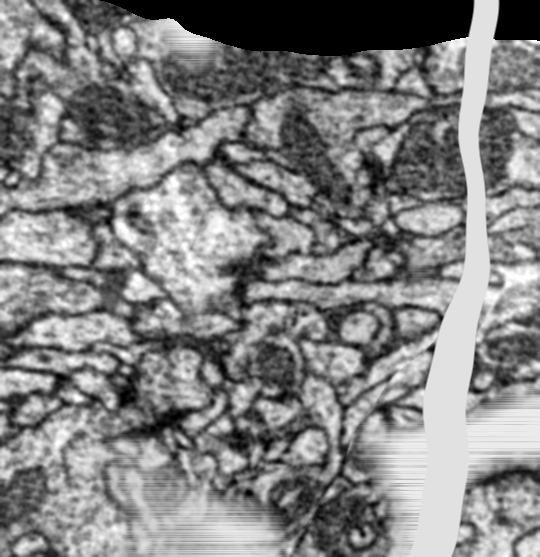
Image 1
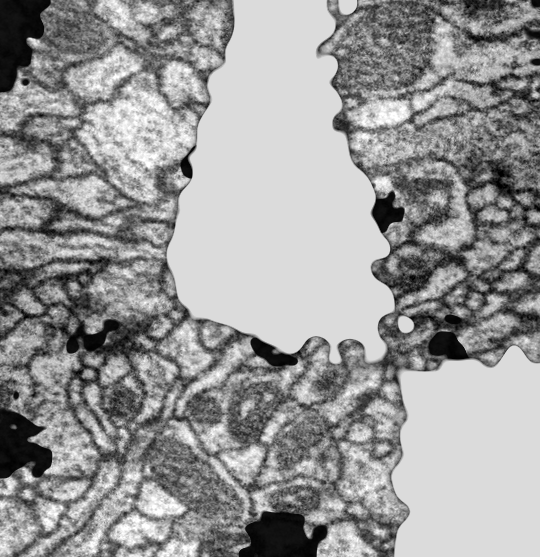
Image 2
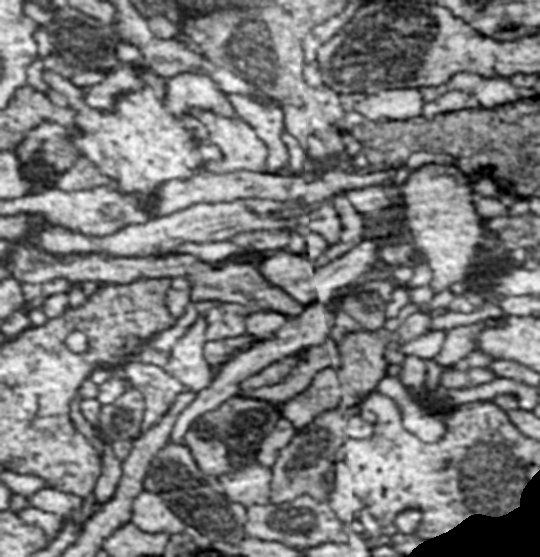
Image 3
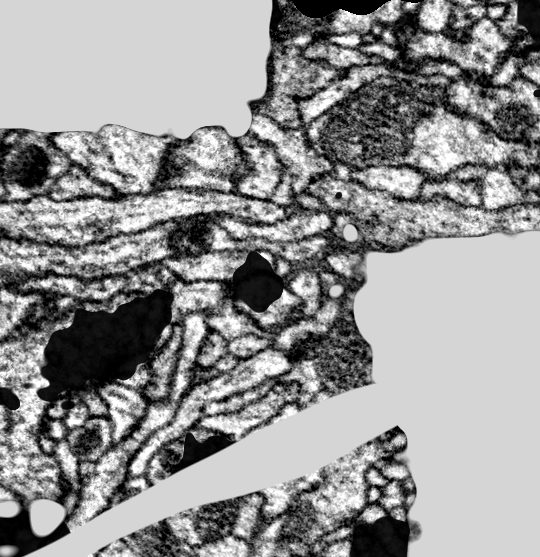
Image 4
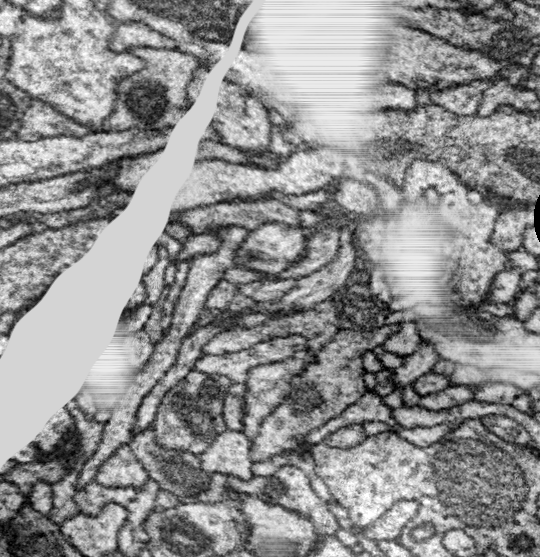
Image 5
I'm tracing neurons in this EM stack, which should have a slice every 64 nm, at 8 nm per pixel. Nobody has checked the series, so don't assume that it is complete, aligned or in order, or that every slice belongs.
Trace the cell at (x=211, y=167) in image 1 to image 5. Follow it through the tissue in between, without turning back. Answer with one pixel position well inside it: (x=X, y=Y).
(x=128, y=35)

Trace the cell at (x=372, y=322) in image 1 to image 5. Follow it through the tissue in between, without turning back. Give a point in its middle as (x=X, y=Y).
(x=324, y=244)

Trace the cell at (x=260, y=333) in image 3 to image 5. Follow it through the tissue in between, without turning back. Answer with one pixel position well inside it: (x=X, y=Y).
(x=263, y=291)

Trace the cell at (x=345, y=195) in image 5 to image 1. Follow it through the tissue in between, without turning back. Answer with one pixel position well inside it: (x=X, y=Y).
(x=412, y=323)

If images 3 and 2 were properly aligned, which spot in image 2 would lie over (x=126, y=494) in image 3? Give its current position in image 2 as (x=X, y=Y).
(x=126, y=479)

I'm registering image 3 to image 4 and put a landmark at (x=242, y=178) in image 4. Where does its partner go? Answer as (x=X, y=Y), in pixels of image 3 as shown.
(x=254, y=156)

